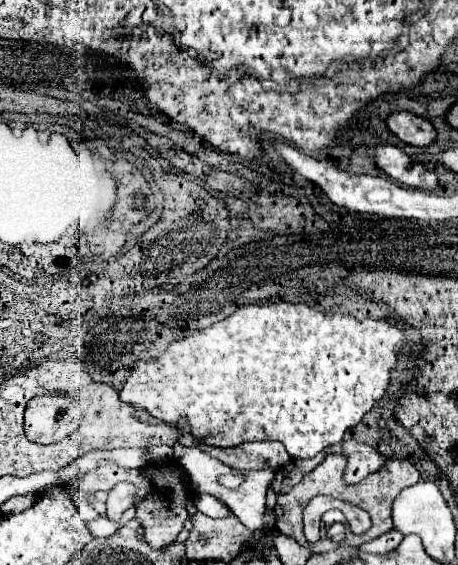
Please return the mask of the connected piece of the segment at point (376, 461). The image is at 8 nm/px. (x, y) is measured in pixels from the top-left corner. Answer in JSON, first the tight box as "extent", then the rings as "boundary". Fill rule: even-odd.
{"extent":[328,440,386,484],"boundary":[[[344,440],[340,444],[330,446],[328,450],[330,450],[330,454],[344,454],[348,458],[348,466],[346,466],[346,474],[344,474],[348,484],[360,482],[362,478],[376,472],[386,462],[386,456],[382,456],[378,450],[374,450],[368,444],[356,442],[356,440]]]}

